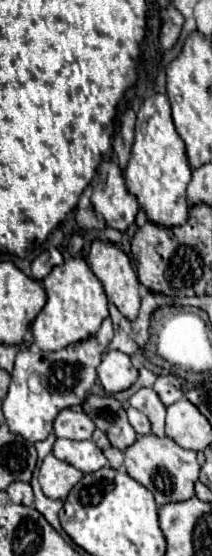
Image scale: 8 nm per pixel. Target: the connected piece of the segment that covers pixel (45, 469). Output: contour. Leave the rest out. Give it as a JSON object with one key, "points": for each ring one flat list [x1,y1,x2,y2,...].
{"points":[[48,454,40,466,38,480,48,498,58,498,66,500,70,488,82,478,84,474,74,468,72,464,58,460,54,454]]}

